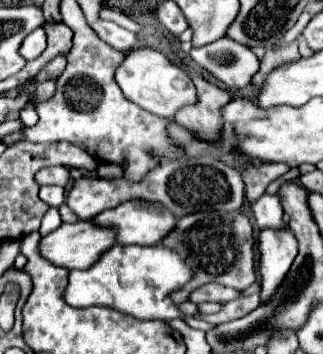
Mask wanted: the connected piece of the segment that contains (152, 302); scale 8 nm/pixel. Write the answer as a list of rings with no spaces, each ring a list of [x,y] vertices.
[[[114,245],[102,259],[84,271],[70,271],[70,281],[66,287],[66,303],[72,307],[92,307],[92,305],[106,305],[114,307],[122,313],[130,313],[136,319],[184,319],[188,327],[208,331],[212,329],[210,323],[184,315],[178,305],[172,303],[170,293],[182,289],[194,277],[192,267],[184,261],[184,257],[168,249],[164,245]]]

